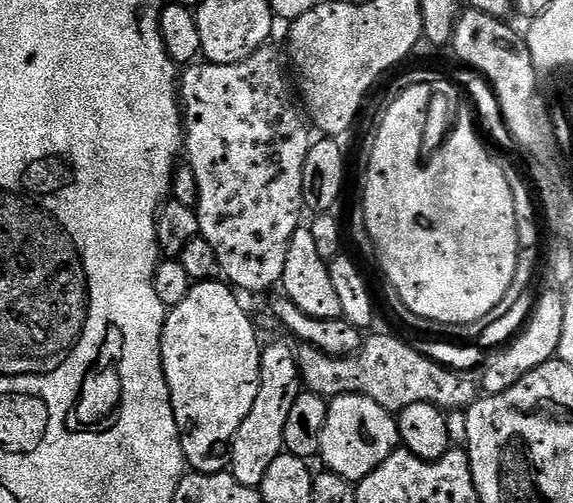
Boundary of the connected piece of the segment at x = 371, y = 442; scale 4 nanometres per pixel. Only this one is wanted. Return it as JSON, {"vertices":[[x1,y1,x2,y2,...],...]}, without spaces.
{"vertices":[[335,396,327,403,324,434,320,438,320,460,331,472,340,474,345,480,357,482,363,480,388,454,392,454,399,447,398,422,395,413,389,412,380,402,372,402,367,396]]}

